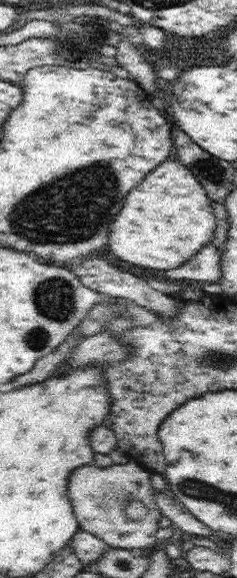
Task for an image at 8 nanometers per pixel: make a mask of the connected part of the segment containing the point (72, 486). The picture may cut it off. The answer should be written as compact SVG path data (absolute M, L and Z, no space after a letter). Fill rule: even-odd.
M133 460L125 464L109 464L107 467L98 467L95 464L83 465L75 472L71 472L69 476L69 496L71 496L71 504L75 518L79 521L79 528L85 532L94 534L97 538L104 540L110 547L123 548L127 550L140 551L143 548L151 548L155 546L155 532L161 530L159 528L159 520L164 514L155 502L155 489L151 485L152 472ZM131 500L141 500L147 508L149 514L145 516L145 520L127 520L125 516L125 506Z

